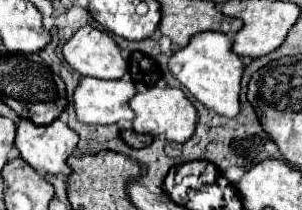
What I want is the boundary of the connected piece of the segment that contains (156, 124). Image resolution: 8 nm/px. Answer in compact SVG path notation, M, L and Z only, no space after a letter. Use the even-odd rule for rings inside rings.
M150 87L144 93L136 93L130 99L130 107L136 113L136 117L132 121L134 123L132 129L136 133L148 133L148 135L158 135L160 133L168 141L182 143L182 141L188 141L190 135L196 129L196 109L180 89L174 89L174 87L164 87L164 89Z

